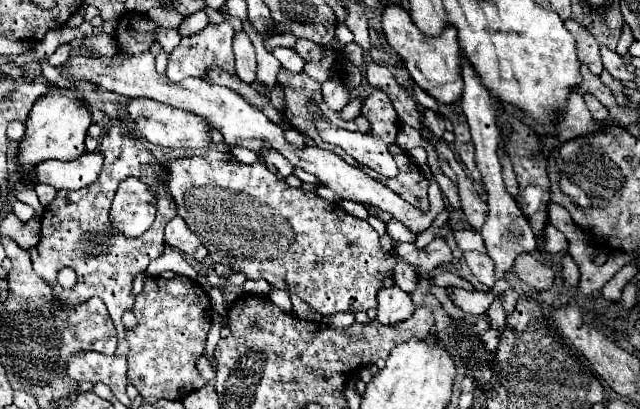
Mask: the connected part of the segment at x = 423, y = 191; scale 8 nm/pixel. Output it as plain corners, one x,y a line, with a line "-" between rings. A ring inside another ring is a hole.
391,144
389,150
391,150
391,156
395,158
397,166
399,166
399,174
395,178
385,178
367,166
365,166
365,174
375,178
377,182
385,182
385,186
389,186
393,192
403,196
403,200
407,200
409,204
413,204
421,212
429,212
429,200
427,200
429,182
427,182
425,174
411,160
411,156
405,154
397,144

